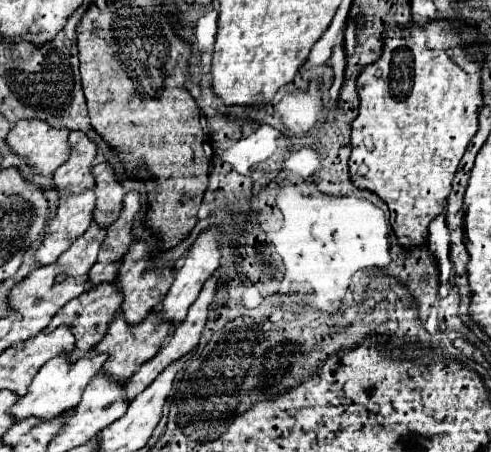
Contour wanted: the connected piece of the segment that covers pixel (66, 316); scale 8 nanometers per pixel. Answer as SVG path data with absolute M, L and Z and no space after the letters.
M116 282L92 284L90 290L86 290L84 294L80 294L80 296L76 298L76 304L74 304L74 300L70 300L70 302L52 318L52 322L48 324L48 328L46 328L44 332L50 332L50 330L54 330L54 328L60 326L60 324L66 324L66 326L70 324L72 330L74 330L74 336L76 336L76 348L74 348L74 352L76 352L76 354L88 354L88 352L102 340L102 336L106 334L110 322L114 320L116 312L120 310L120 304L122 304L122 292L120 292L120 288L116 286Z

